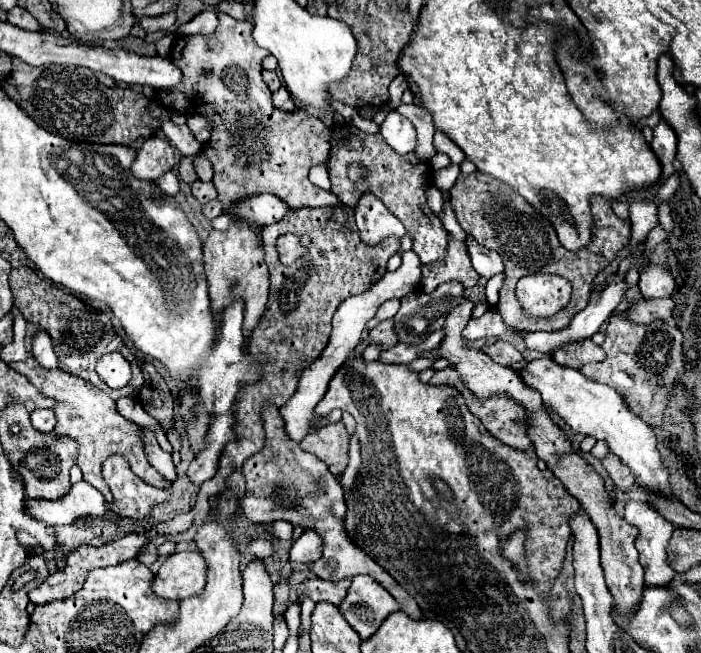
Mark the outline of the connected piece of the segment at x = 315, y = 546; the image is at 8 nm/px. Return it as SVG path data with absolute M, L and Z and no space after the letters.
M306 529L290 549L290 561L312 563L322 557L322 539L314 529Z

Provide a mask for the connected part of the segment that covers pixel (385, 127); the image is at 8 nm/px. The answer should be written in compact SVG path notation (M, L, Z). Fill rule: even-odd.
M392 110L386 115L384 123L380 125L380 135L384 135L386 143L400 155L410 153L416 147L416 131L412 123L398 111Z

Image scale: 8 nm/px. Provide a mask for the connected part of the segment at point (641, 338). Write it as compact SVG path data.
M612 315L606 327L606 341L602 345L606 359L600 363L588 363L580 369L592 381L602 381L614 387L626 401L628 409L642 417L648 425L660 425L664 405L672 395L672 385L684 373L682 357L682 333L674 323L652 321L650 325L632 325Z

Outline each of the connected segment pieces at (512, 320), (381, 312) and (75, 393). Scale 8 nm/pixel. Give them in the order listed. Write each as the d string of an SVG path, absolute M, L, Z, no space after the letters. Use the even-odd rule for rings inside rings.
M474 171L470 175L460 175L458 181L454 183L454 187L450 189L450 195L452 195L452 205L454 205L454 211L456 211L456 217L458 217L460 227L468 235L472 235L480 245L484 245L484 247L500 253L500 257L504 259L504 265L506 265L506 269L504 269L506 271L506 281L504 281L504 285L500 289L500 301L498 301L496 307L498 307L498 313L502 315L504 323L510 325L514 331L520 331L520 329L522 331L562 331L562 329L566 329L570 325L572 317L588 305L590 293L592 293L592 283L594 283L596 275L602 269L606 269L616 259L618 251L624 249L630 243L630 223L624 221L624 219L620 219L620 217L616 217L614 211L610 209L610 201L604 199L604 197L596 197L594 195L590 199L590 211L592 211L592 219L594 219L594 229L592 229L590 243L586 247L578 249L578 251L568 251L568 249L564 249L560 245L558 235L556 235L556 229L552 227L552 223L544 215L540 215L528 201L524 201L522 195L518 195L516 191L512 191L502 181L492 179L490 175L484 175L480 171ZM532 273L556 273L560 277L566 277L572 283L570 303L564 309L560 309L560 313L554 313L550 317L538 317L538 319L534 319L532 315L524 313L524 309L520 307L514 291L516 291L518 279L524 277L524 275L532 275Z
M390 299L390 301L386 301L386 303L382 303L382 305L378 307L376 315L374 315L374 317L368 321L366 329L372 329L372 327L376 327L380 321L392 319L394 315L396 315L396 299Z
M28 353L28 359L22 361L22 363L10 363L12 369L16 369L18 373L24 373L26 377L30 377L32 385L38 385L38 389L56 399L58 405L54 407L56 411L56 433L60 435L68 435L72 439L78 441L78 467L82 469L84 473L84 479L90 481L104 497L108 503L112 503L112 495L110 495L110 489L102 477L102 463L106 461L106 457L110 457L112 453L120 453L130 469L142 479L146 481L148 485L152 487L158 487L158 489L166 489L168 487L168 481L146 461L144 457L144 445L138 437L138 425L126 421L122 415L118 415L116 407L114 407L114 401L102 393L98 387L94 385L88 385L88 381L80 381L60 369L44 369L38 365L38 361L32 357L32 353Z

